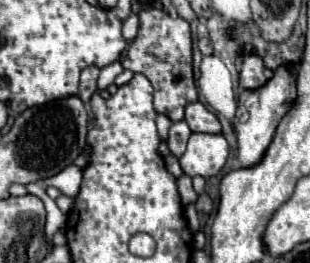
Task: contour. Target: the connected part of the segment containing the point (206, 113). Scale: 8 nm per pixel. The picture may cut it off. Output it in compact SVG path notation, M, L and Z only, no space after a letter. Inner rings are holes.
M200 102L186 106L186 122L192 132L204 132L204 134L220 134L220 122L218 118Z

